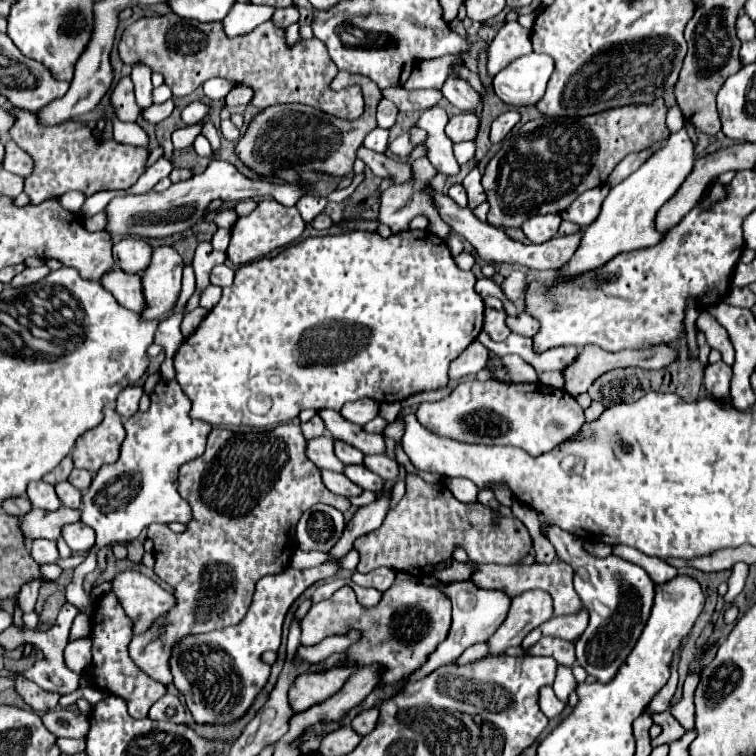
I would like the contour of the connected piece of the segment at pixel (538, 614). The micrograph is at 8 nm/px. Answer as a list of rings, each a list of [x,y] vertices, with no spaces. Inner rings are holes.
[[[528,590],[510,602],[508,616],[498,630],[486,640],[490,656],[504,654],[510,646],[520,646],[522,638],[552,618],[552,598],[544,590]]]

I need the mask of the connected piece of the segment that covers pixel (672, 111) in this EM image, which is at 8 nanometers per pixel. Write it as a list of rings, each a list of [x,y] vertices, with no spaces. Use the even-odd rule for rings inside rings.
[[[674,104],[674,106],[668,108],[668,120],[666,120],[666,124],[670,126],[670,132],[676,132],[676,130],[680,130],[684,126],[684,114],[682,114],[682,110],[680,110],[678,104]]]

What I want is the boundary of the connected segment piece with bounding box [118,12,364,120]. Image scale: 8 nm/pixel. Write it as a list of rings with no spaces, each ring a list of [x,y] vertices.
[[[172,12],[166,16],[138,18],[124,30],[118,52],[120,60],[128,66],[144,64],[152,72],[160,72],[166,86],[170,86],[172,94],[178,98],[188,96],[206,80],[220,76],[234,84],[250,86],[254,90],[252,106],[258,110],[274,104],[298,102],[344,120],[354,120],[364,112],[364,100],[358,86],[340,92],[328,88],[338,70],[318,38],[298,40],[294,46],[286,46],[284,30],[276,28],[270,20],[254,28],[250,34],[228,38],[222,32],[220,22],[202,24],[178,18]]]

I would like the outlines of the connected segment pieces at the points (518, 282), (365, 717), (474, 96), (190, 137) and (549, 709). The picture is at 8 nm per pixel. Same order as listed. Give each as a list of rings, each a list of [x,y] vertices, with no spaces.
[[[514,270],[512,274],[504,280],[502,288],[506,292],[506,296],[513,303],[517,303],[523,297],[523,291],[526,280],[526,271],[525,270]]]
[[[370,708],[370,710],[364,710],[362,714],[358,714],[352,722],[350,722],[350,726],[354,728],[354,732],[356,734],[360,734],[360,736],[366,736],[366,734],[370,734],[372,730],[374,730],[374,726],[376,726],[376,722],[378,722],[378,708]]]
[[[448,76],[446,82],[442,84],[442,94],[444,98],[448,98],[448,102],[452,102],[456,108],[460,110],[474,110],[480,102],[480,94],[462,78],[456,76]]]
[[[194,124],[194,126],[186,126],[186,128],[178,128],[172,132],[172,142],[176,148],[186,148],[194,142],[194,138],[200,134],[202,124]]]
[[[544,686],[544,688],[540,690],[540,708],[542,708],[542,712],[546,714],[546,718],[556,718],[556,716],[562,714],[562,710],[566,708],[566,704],[560,702],[556,697],[552,686]]]

